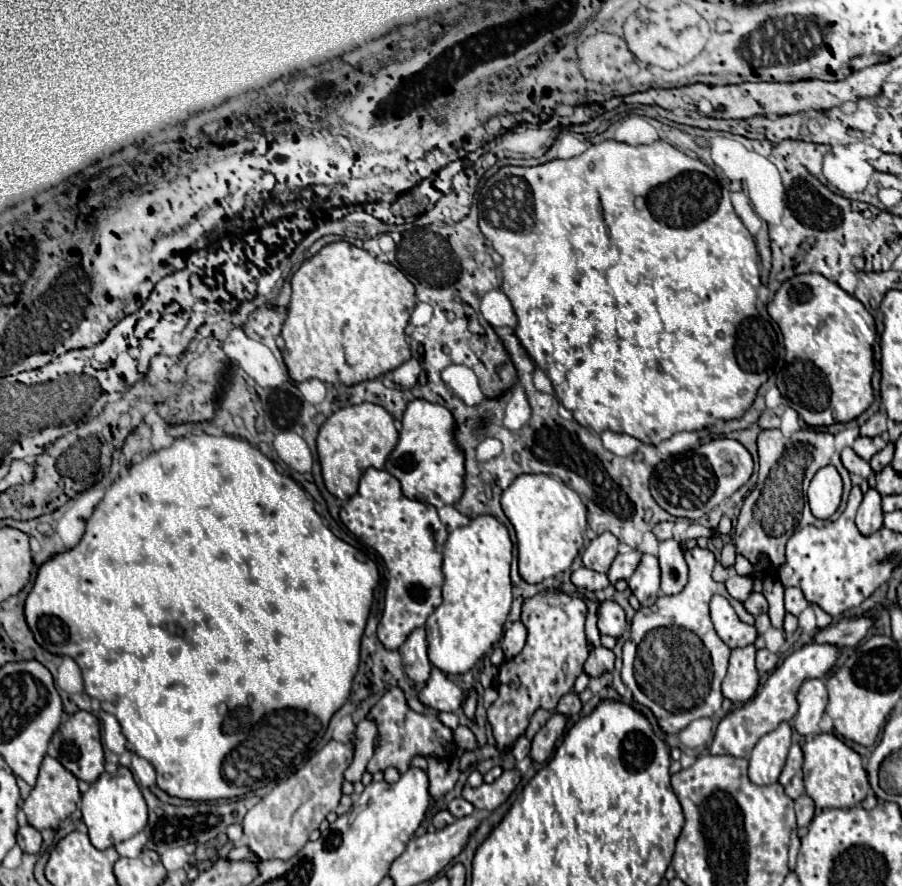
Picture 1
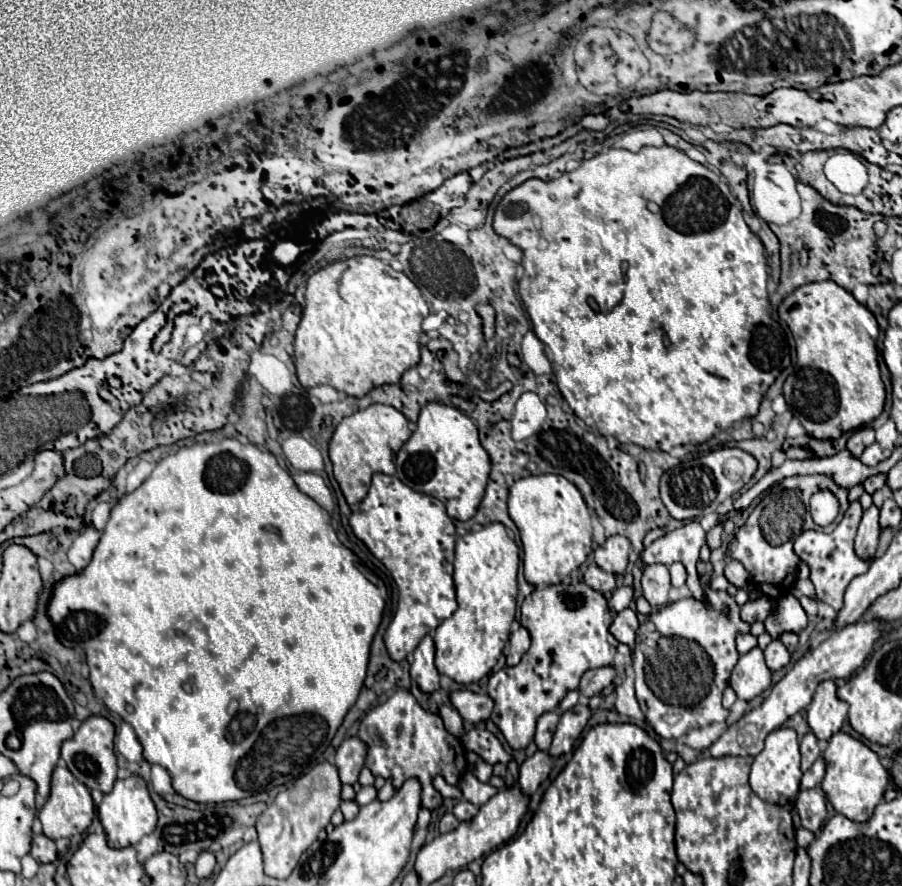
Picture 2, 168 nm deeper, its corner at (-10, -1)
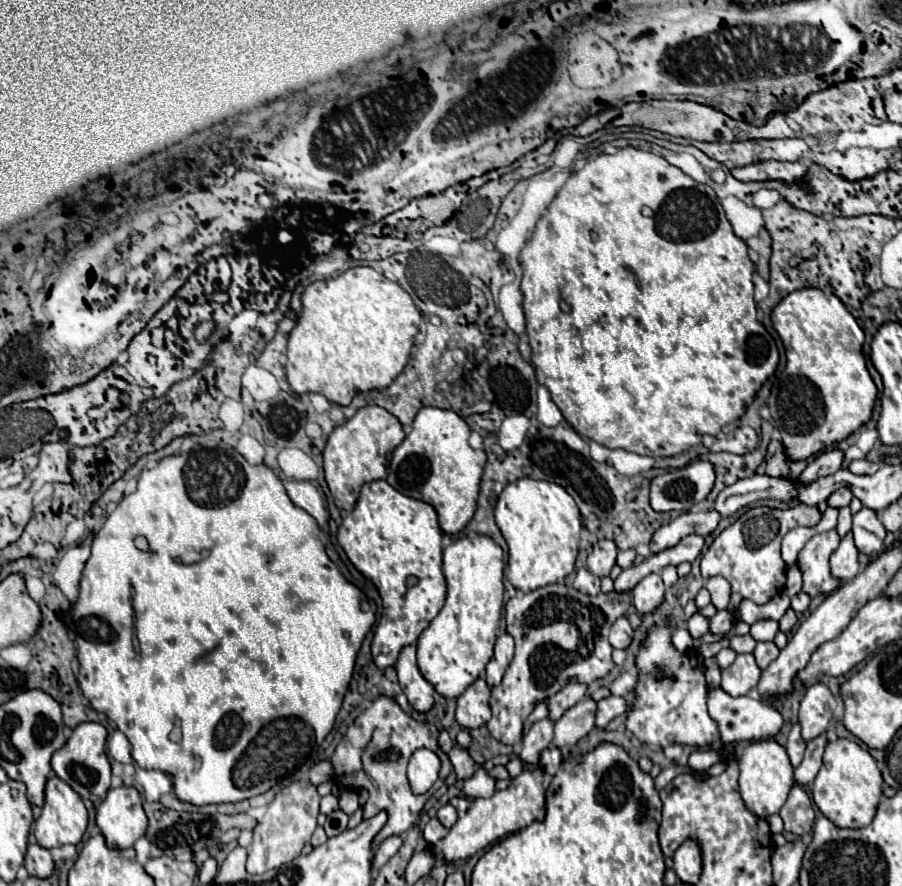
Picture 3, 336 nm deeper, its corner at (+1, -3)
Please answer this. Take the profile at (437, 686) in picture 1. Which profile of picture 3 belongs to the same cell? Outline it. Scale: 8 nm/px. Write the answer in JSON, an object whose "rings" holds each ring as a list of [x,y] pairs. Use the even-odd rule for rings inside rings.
{"rings":[[[484,679],[472,683],[456,701],[456,721],[464,729],[478,729],[490,719],[490,687]]]}

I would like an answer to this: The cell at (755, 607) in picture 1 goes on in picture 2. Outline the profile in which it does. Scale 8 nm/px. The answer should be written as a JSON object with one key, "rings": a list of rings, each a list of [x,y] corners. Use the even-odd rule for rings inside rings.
{"rings":[[[761,597],[757,601],[749,601],[741,607],[741,619],[747,623],[755,623],[755,621],[765,621],[769,611],[773,607],[773,601],[769,597]]]}

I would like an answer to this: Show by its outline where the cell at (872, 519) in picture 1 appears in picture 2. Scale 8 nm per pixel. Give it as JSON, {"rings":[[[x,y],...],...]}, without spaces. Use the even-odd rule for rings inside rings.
{"rings":[[[871,505],[865,513],[863,519],[859,523],[859,531],[855,537],[855,553],[857,557],[861,557],[863,561],[873,559],[875,549],[877,549],[877,541],[879,541],[879,509],[875,505]]]}

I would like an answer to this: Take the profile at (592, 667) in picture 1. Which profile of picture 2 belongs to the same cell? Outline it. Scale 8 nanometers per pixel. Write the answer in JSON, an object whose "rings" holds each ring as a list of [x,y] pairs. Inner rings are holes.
{"rings":[[[603,667],[603,669],[589,669],[583,673],[581,683],[579,683],[579,693],[585,697],[593,697],[601,693],[605,687],[609,687],[615,679],[613,667]]]}

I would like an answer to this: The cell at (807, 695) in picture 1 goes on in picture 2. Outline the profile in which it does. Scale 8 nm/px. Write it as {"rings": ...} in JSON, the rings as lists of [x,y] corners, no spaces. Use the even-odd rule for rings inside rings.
{"rings":[[[823,681],[807,707],[807,721],[817,739],[831,739],[843,725],[849,705],[837,697],[837,685]]]}

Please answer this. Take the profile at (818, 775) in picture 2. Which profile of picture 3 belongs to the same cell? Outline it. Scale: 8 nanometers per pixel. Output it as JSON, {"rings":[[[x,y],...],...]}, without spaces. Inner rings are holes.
{"rings":[[[818,737],[814,741],[808,741],[808,747],[806,747],[806,755],[804,755],[804,761],[794,769],[794,781],[798,785],[812,785],[814,777],[818,775],[820,767],[822,767],[822,753],[824,753],[824,747],[826,747],[826,739],[824,737]]]}

